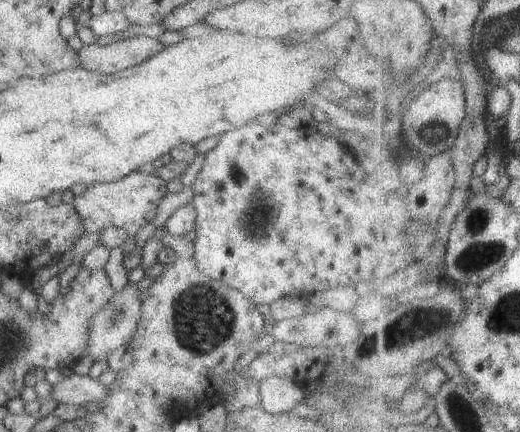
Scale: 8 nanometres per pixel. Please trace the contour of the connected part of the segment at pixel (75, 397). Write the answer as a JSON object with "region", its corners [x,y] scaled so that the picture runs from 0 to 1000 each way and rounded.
{"region":[[[140,866],[98,896],[94,926],[102,924],[112,933],[146,938],[162,938],[165,931],[194,933],[194,926],[202,926],[210,917],[210,896],[171,868]]]}

